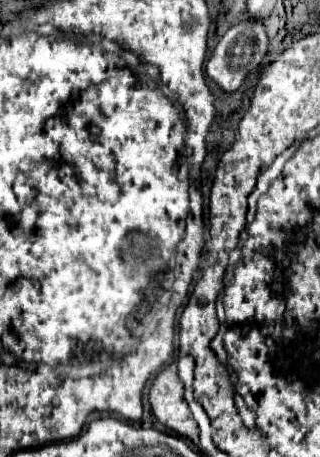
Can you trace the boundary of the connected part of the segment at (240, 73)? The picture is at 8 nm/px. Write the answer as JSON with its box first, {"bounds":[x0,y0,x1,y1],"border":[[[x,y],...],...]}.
{"bounds":[205,22,267,94],"border":[[[241,22],[237,26],[233,26],[229,32],[225,32],[225,36],[219,40],[217,48],[213,50],[207,66],[205,66],[205,74],[207,78],[211,78],[223,92],[231,94],[235,92],[243,80],[257,70],[261,58],[267,52],[267,34],[261,22]]]}

